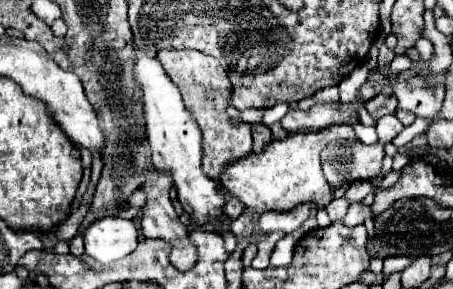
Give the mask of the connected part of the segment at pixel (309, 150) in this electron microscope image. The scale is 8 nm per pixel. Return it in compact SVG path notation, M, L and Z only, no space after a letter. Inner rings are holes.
M332 125L328 129L312 133L294 133L288 139L268 143L262 153L250 153L232 165L226 165L220 173L222 187L238 197L248 209L256 213L266 211L290 211L302 203L316 203L324 207L332 201L332 189L326 183L320 167L320 151L334 139L356 139L352 127Z

